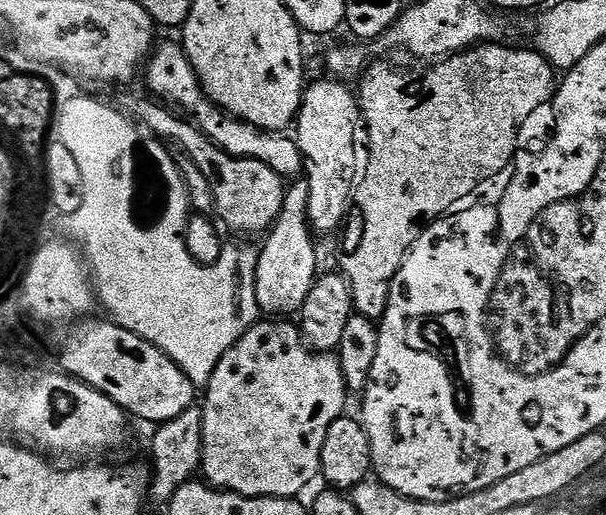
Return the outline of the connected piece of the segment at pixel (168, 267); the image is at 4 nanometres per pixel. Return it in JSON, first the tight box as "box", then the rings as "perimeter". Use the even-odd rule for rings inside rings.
{"box":[56,98,256,387],"perimeter":[[[74,98],[71,102],[64,103],[63,106],[61,103],[56,114],[56,133],[66,140],[64,148],[72,152],[72,157],[76,159],[76,165],[80,168],[80,176],[84,180],[84,204],[80,204],[76,214],[67,219],[64,230],[80,251],[92,275],[92,285],[97,301],[110,313],[107,315],[119,326],[124,327],[128,332],[136,332],[144,340],[148,340],[156,348],[163,350],[172,360],[176,360],[184,376],[188,376],[188,380],[192,380],[195,387],[205,387],[216,364],[220,364],[224,352],[228,352],[228,348],[232,348],[232,344],[236,344],[236,340],[242,335],[242,326],[238,326],[238,318],[234,318],[234,298],[238,298],[238,302],[246,302],[246,298],[250,298],[250,290],[256,291],[256,284],[250,286],[250,266],[230,266],[225,260],[218,262],[215,266],[201,266],[196,260],[192,260],[186,243],[186,225],[191,220],[192,209],[176,158],[162,147],[165,145],[155,135],[143,129],[121,109],[113,110],[112,107],[105,106],[104,103],[97,102],[94,98]]]}

